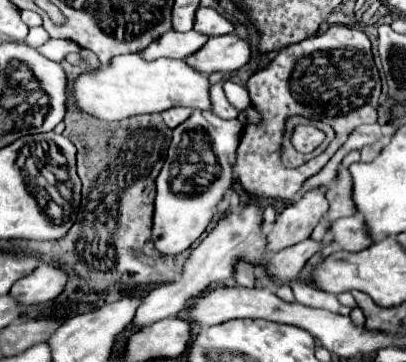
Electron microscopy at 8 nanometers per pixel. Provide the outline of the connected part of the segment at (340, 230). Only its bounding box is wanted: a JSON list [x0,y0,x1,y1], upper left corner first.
[330,214,374,252]

